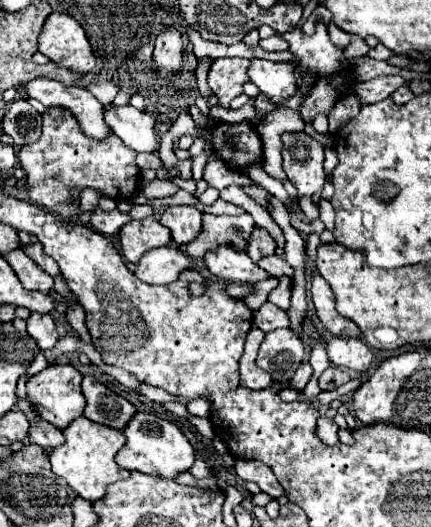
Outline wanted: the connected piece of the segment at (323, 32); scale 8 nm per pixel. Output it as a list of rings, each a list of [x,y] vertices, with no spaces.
[[[323,19],[315,21],[313,35],[305,35],[301,27],[291,29],[289,33],[278,33],[271,27],[262,25],[258,31],[261,39],[273,35],[285,39],[289,43],[289,51],[297,57],[297,65],[313,69],[317,75],[335,73],[347,67],[347,57],[339,47],[331,43]]]

